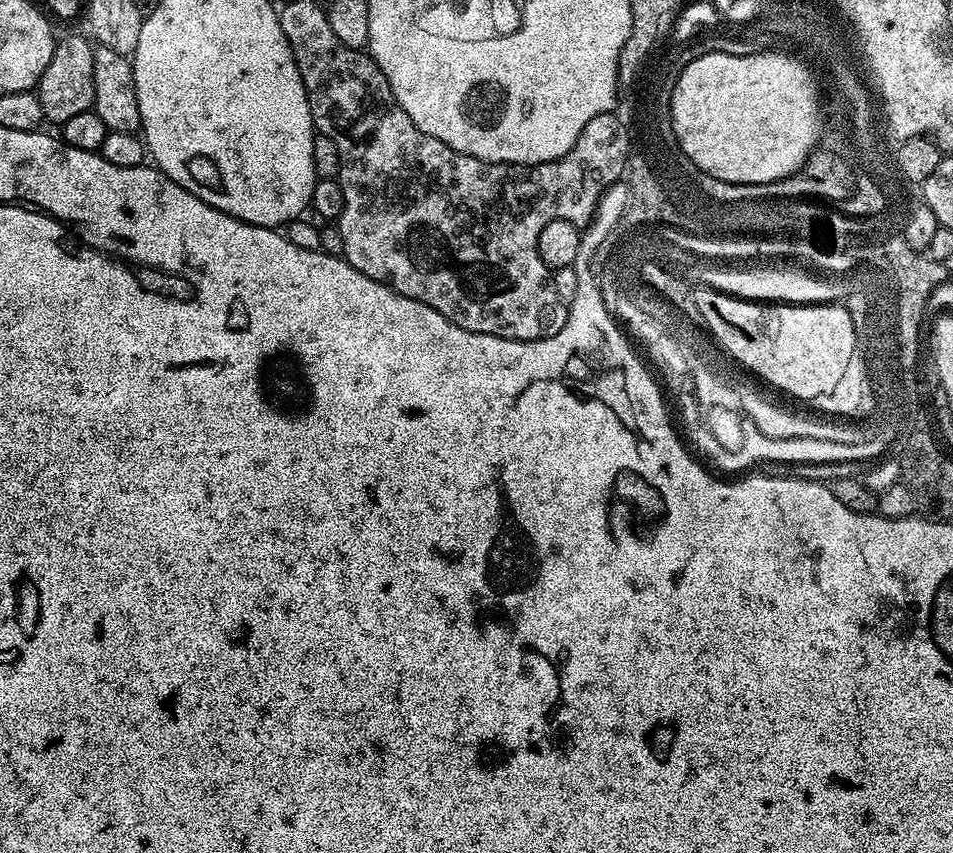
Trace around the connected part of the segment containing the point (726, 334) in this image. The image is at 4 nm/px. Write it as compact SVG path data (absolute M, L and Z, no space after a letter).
M706 288L695 295L696 304L707 316L705 326L709 336L741 369L761 376L765 385L773 384L800 400L820 400L824 388L832 388L848 364L848 352L852 352L855 342L855 322L853 313L848 313L843 303L826 304L785 304L783 302L753 302L730 296L717 288Z

